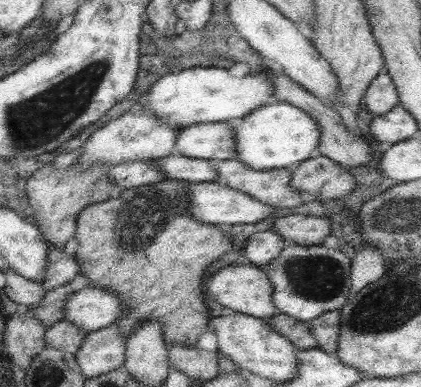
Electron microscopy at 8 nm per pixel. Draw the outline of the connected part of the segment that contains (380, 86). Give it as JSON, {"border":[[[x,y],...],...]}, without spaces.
{"border":[[[378,73],[366,87],[362,101],[373,116],[382,115],[396,106],[398,98],[390,76]]]}

